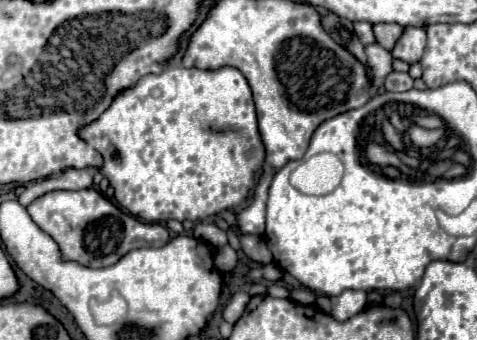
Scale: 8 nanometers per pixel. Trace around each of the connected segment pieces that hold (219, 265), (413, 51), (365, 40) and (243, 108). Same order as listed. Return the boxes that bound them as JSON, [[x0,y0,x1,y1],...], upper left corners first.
[[214,245,238,273],[390,27,426,63],[354,23,374,45],[78,67,264,223]]

